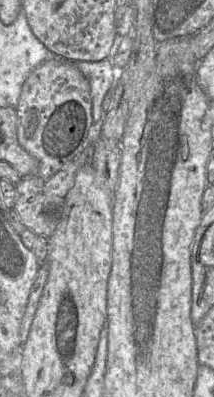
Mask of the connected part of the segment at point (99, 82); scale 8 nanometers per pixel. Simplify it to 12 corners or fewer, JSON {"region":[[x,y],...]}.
{"region":[[112,59],[74,62],[89,81],[93,120],[104,119],[103,100],[115,79]]}

